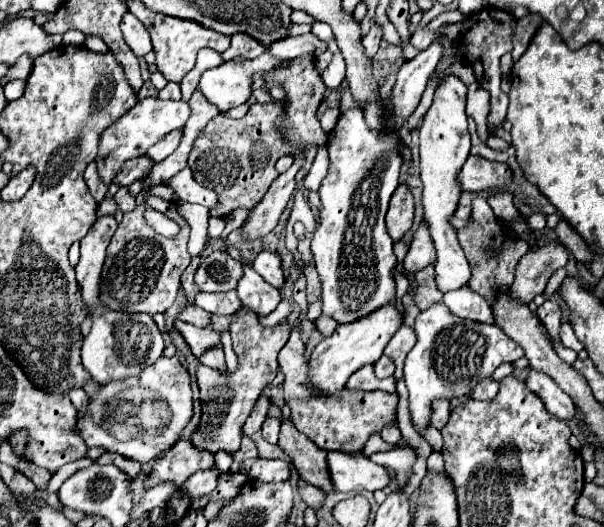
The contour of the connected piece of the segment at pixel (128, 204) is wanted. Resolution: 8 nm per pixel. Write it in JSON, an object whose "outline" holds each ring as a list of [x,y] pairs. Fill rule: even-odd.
{"outline":[[[121,186],[118,192],[116,192],[114,200],[122,208],[122,212],[128,212],[128,210],[136,208],[135,198],[128,192],[128,186]]]}

